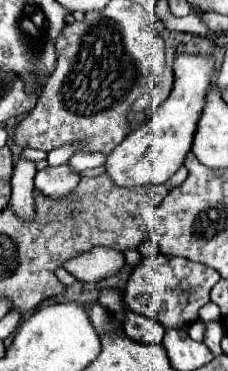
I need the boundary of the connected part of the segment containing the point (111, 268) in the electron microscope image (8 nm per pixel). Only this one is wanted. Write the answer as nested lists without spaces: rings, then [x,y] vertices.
[[[97,247],[91,253],[85,253],[63,267],[81,281],[101,281],[109,275],[115,275],[125,265],[121,251],[113,247]]]

